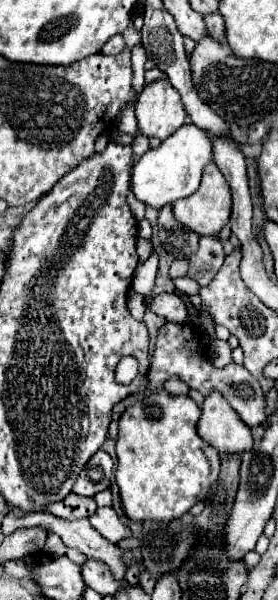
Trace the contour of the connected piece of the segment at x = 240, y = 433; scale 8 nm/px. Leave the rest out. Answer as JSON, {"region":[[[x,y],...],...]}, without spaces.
{"region":[[[211,392],[205,396],[205,402],[201,406],[201,418],[197,422],[197,432],[205,442],[211,442],[221,456],[241,456],[253,446],[251,428],[229,404],[225,404],[221,392]]]}

